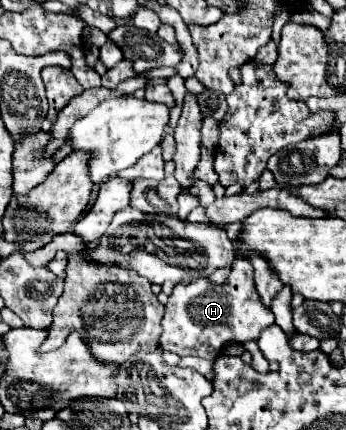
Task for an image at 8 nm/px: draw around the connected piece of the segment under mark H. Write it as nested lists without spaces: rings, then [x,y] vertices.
[[[235,259],[225,285],[213,285],[205,277],[175,285],[173,295],[165,305],[163,335],[159,339],[159,347],[163,351],[173,351],[179,357],[197,355],[215,361],[229,341],[255,341],[261,329],[269,325],[273,325],[273,311],[261,305],[261,297],[253,285],[251,261]]]

